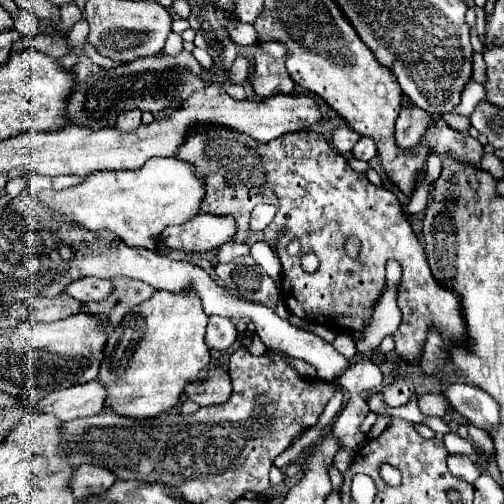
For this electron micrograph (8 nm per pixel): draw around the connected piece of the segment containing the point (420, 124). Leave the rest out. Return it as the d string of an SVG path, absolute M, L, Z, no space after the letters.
M418 106L402 108L396 120L396 132L394 132L396 146L402 150L414 148L420 142L422 134L426 132L428 124L430 124L430 116L424 110L418 110Z

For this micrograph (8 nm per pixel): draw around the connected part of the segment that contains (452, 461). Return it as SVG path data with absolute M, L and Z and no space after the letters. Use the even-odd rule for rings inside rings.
M450 454L448 456L448 470L456 478L460 478L464 482L470 482L470 484L480 476L480 470L472 464L472 460L462 456L462 454Z

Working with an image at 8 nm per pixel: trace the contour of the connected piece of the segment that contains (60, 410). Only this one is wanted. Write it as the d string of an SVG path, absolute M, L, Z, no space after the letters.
M96 380L86 384L76 384L66 390L56 390L36 404L36 414L52 414L62 422L94 416L102 410L106 390L98 386Z

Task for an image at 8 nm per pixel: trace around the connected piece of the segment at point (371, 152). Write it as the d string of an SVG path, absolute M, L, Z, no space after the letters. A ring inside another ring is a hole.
M362 136L358 142L356 142L356 146L352 148L352 156L354 158L358 158L358 160L372 160L374 156L376 156L376 146L374 146L374 140L372 138L366 138L366 136Z

